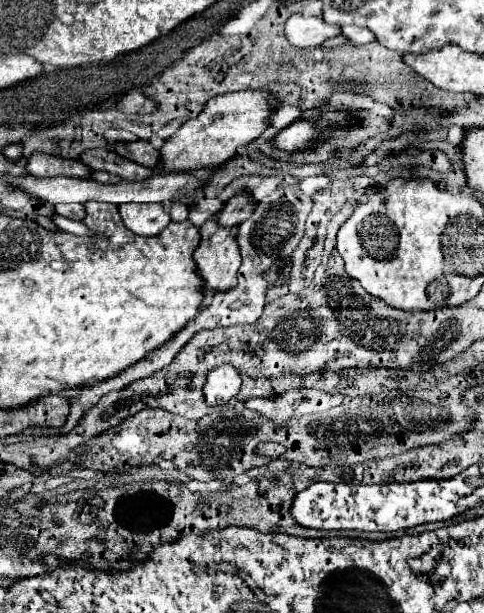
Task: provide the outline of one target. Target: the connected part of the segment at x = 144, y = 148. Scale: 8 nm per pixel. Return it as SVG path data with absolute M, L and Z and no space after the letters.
M136 140L136 142L116 142L114 146L114 152L120 154L122 158L126 160L132 160L140 166L146 166L146 168L152 168L156 166L156 160L158 160L158 150L152 148L148 142L144 140Z

